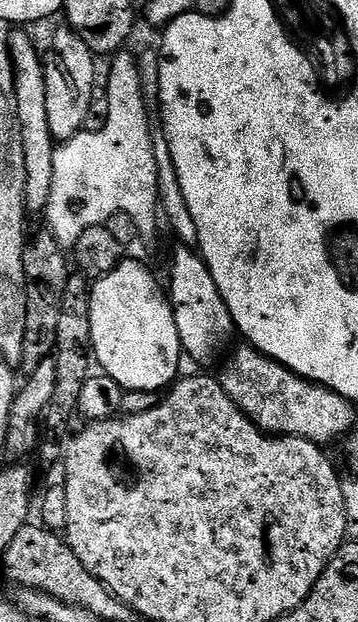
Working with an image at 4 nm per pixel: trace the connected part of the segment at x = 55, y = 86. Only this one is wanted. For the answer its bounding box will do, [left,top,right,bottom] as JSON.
[45,27,96,142]

